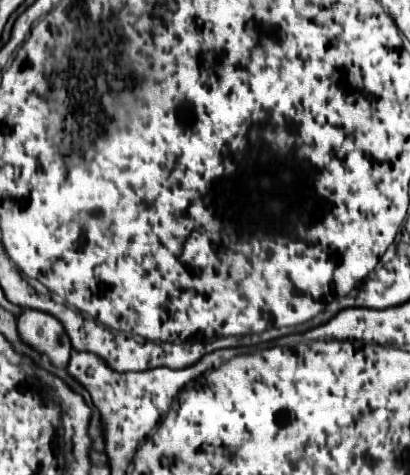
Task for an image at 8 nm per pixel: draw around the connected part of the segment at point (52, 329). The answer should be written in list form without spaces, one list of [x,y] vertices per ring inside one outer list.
[[[24,308],[18,316],[18,332],[24,342],[48,354],[54,366],[68,366],[72,344],[58,318],[46,312]]]

